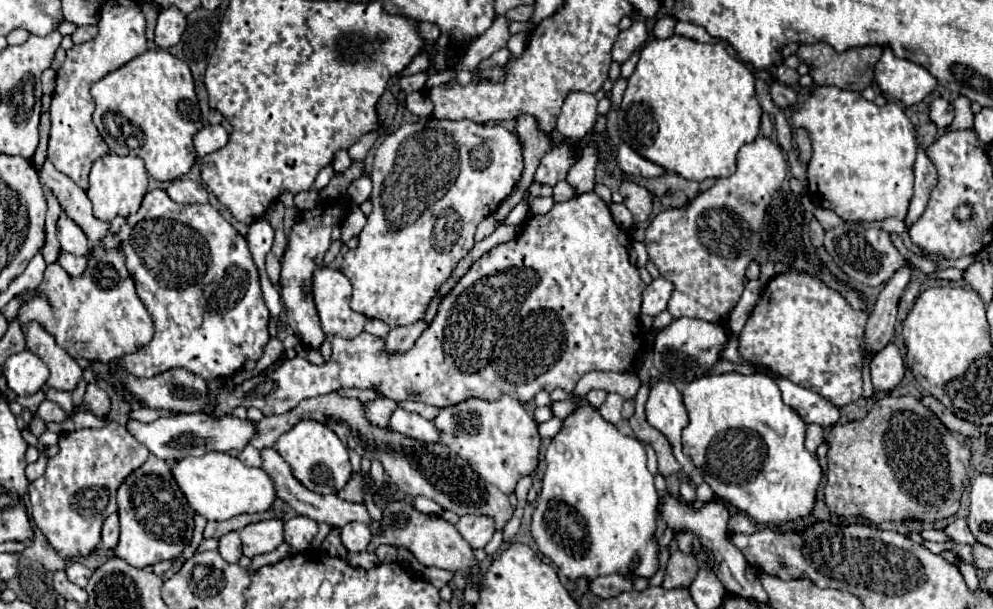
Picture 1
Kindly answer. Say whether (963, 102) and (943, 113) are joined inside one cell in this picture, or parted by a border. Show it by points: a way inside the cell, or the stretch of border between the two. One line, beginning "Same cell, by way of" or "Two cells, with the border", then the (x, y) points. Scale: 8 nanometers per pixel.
Two cells, with the border (948, 129), (949, 126), (952, 124), (952, 121), (954, 120), (954, 108), (950, 102), (950, 99)

